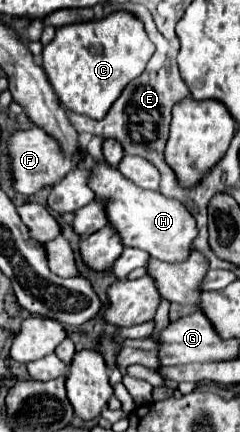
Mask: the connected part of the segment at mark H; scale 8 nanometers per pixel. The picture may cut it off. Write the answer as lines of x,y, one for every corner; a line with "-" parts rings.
85,161
89,165
89,187
95,193
95,201
105,205
109,225
121,237
125,247
137,247
151,257
167,263
179,263
191,251
191,241
197,237
197,225
191,213
177,201
163,197
157,191
145,191
125,179
117,169
105,161

